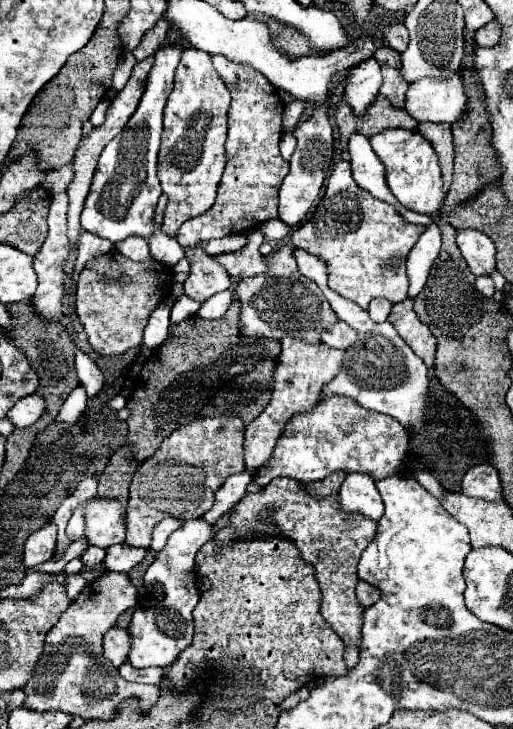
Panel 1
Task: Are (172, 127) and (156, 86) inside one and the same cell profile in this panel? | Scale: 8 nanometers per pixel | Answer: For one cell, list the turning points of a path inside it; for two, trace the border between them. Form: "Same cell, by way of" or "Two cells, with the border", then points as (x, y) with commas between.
Two cells, with the border (162, 193), (162, 186), (158, 177), (158, 153), (163, 131), (164, 109), (167, 98), (174, 86), (175, 68), (177, 68), (181, 61), (184, 49)

